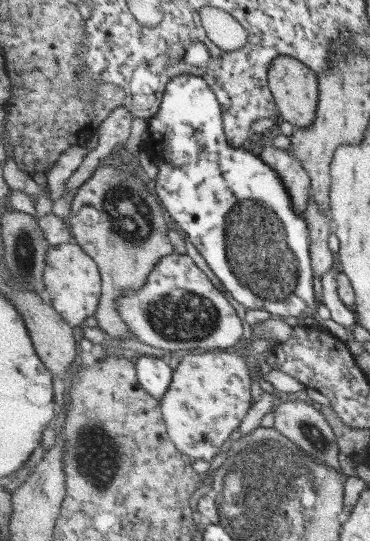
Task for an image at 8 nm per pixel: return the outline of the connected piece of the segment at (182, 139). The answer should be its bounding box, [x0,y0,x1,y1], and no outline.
[142,74,315,318]

